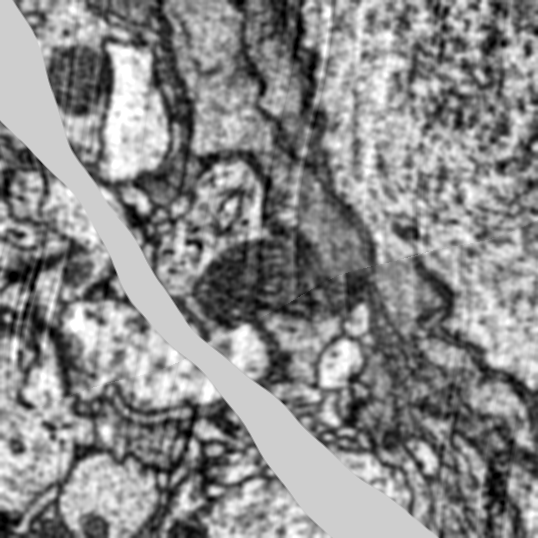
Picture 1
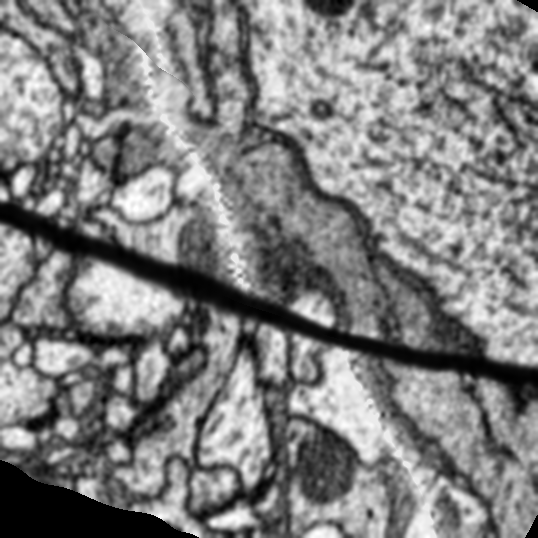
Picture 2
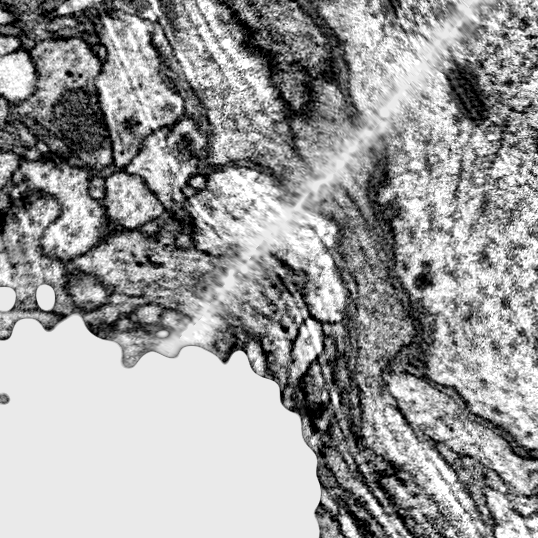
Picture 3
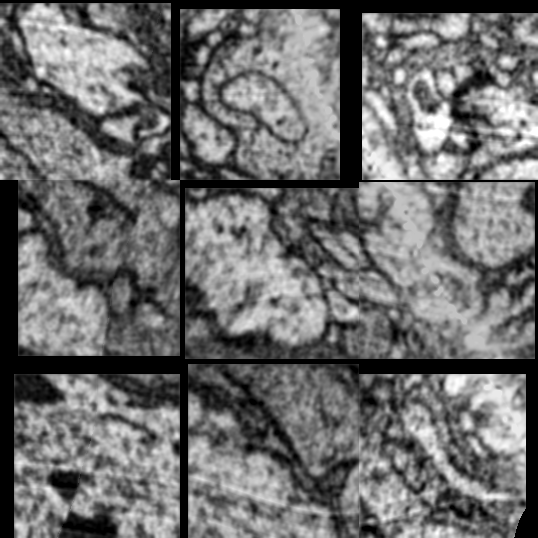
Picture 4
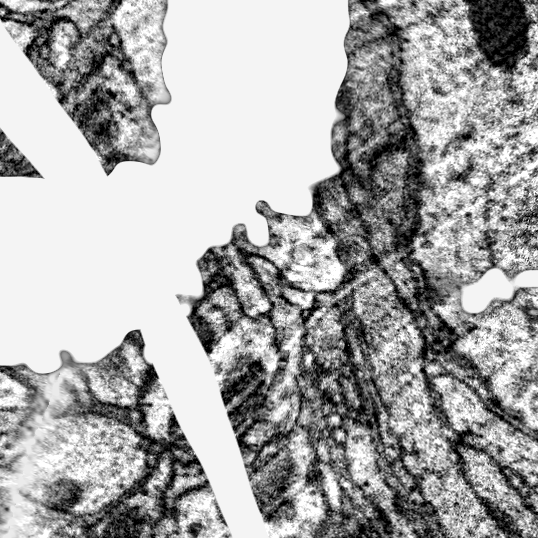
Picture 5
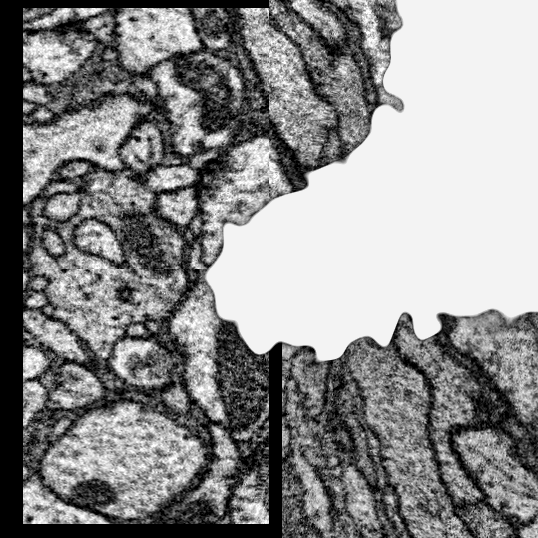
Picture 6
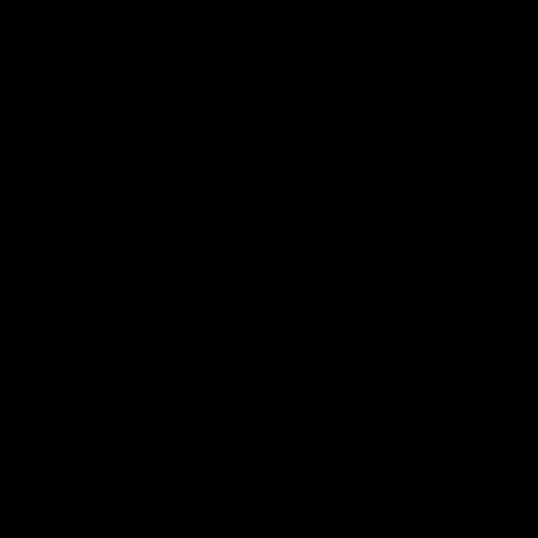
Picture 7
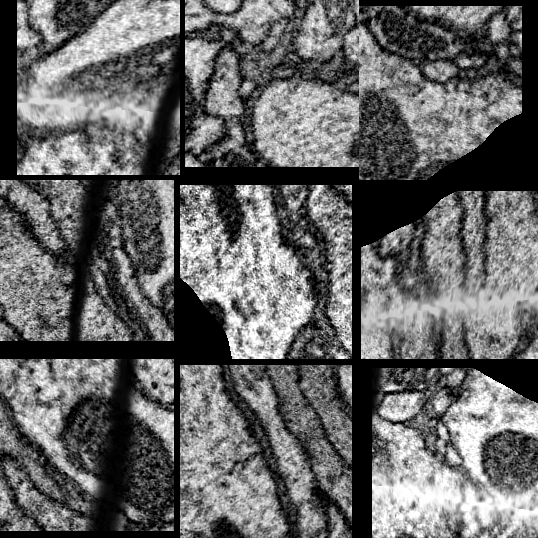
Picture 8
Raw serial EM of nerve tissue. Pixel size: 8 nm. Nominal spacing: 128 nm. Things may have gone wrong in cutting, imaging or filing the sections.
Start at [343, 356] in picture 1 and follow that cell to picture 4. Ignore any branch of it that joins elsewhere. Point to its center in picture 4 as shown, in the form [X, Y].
[342, 310]

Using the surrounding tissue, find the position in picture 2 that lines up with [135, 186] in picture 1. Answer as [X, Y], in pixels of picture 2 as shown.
[283, 369]

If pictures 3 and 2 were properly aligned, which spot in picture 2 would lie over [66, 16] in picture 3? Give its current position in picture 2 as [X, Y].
[395, 531]

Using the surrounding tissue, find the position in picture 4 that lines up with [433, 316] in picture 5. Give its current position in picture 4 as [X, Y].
[288, 479]

